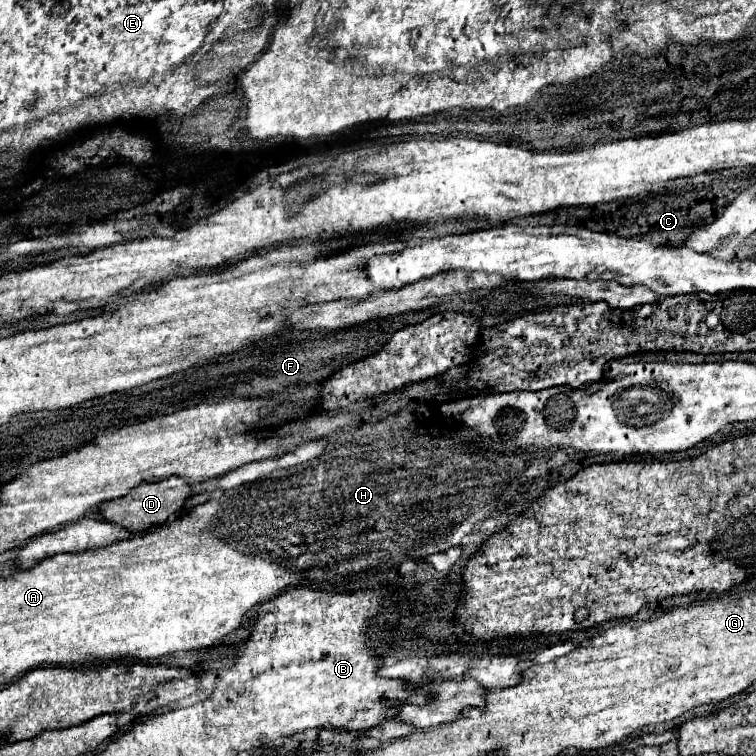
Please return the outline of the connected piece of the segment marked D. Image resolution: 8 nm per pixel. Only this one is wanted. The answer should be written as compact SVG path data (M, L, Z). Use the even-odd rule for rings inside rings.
M169 477L157 483L147 483L143 481L139 487L131 489L125 497L113 499L113 501L103 501L99 505L101 515L109 521L109 523L117 523L123 525L125 529L129 529L131 533L141 533L153 525L163 525L167 523L171 517L175 517L177 511L181 511L185 499L191 495L189 483L179 479L179 477Z

